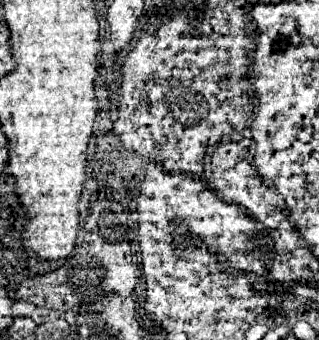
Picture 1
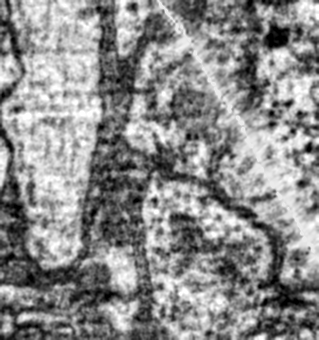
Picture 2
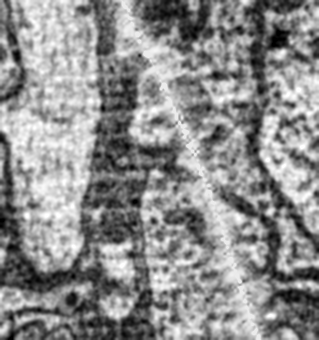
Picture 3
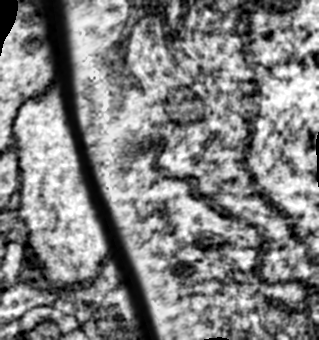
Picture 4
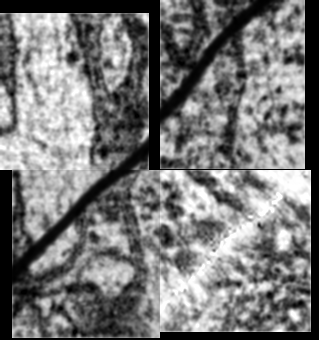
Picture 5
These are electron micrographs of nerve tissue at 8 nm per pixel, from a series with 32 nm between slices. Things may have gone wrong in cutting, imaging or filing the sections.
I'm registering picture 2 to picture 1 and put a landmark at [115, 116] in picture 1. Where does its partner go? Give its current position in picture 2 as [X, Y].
[119, 122]

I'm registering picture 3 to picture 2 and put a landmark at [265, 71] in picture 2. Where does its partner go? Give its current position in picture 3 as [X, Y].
[267, 72]

